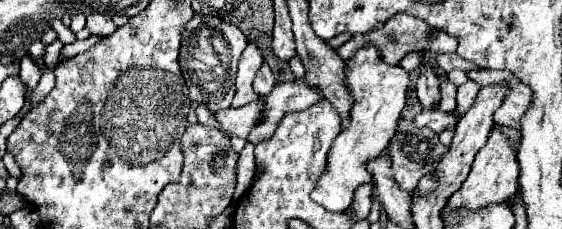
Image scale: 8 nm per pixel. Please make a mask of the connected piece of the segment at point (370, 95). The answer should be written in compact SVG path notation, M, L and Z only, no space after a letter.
M376 46L358 50L352 62L346 64L346 74L346 84L354 96L350 126L334 140L326 174L322 174L318 186L312 192L314 202L334 212L346 210L352 204L354 190L364 182L372 182L372 174L366 170L366 162L388 148L400 120L400 110L406 104L406 88L410 82L410 74L400 64L386 64Z

